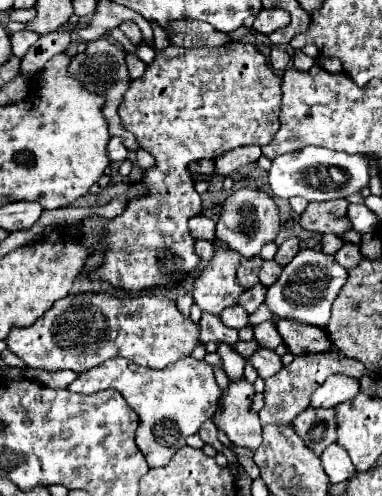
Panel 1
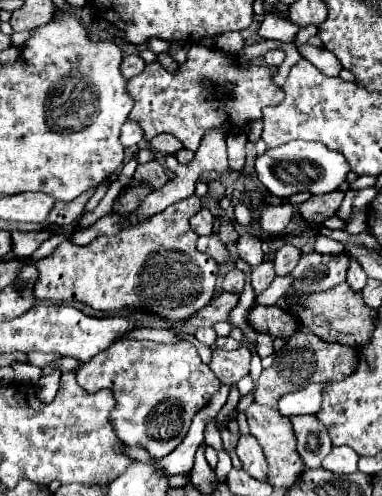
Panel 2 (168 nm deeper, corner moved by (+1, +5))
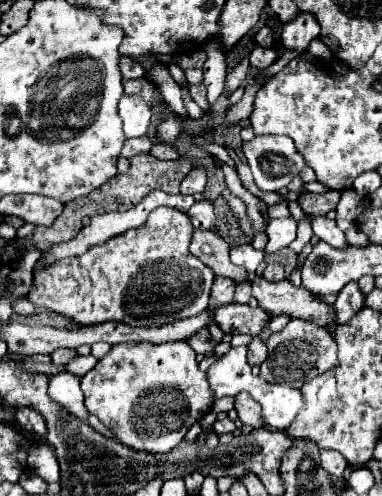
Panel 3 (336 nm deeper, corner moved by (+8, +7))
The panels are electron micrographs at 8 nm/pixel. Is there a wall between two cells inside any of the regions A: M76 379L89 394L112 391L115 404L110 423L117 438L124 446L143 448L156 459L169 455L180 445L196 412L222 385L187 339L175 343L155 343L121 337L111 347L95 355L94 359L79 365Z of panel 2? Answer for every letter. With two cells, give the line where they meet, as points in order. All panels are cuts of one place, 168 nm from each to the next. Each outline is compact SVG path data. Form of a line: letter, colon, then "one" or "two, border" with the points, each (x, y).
A: one

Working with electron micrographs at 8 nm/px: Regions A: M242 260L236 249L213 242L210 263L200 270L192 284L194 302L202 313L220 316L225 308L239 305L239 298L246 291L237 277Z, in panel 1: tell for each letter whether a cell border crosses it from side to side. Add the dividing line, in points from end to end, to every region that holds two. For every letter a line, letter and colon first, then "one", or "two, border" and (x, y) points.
A: one

